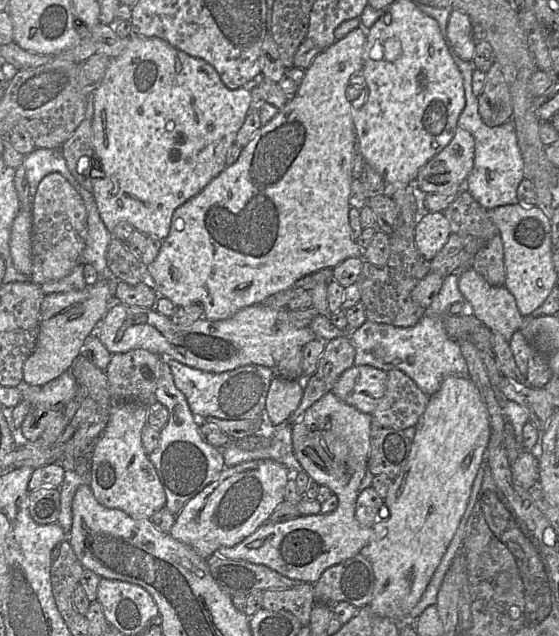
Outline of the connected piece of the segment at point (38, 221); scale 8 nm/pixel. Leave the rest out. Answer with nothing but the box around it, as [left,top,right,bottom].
[30,173,87,285]

